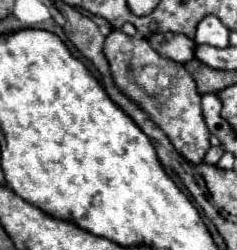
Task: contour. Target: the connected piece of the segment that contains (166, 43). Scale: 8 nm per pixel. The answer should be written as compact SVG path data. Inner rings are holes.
M151 34L149 44L163 56L169 58L173 62L185 64L193 58L193 50L195 50L195 42L189 40L183 34Z

